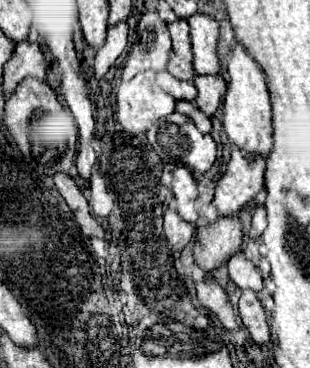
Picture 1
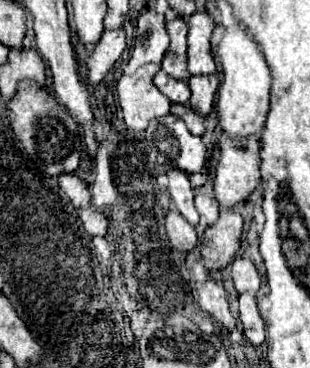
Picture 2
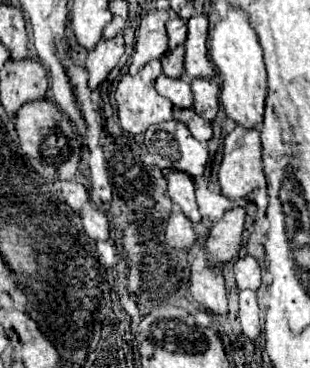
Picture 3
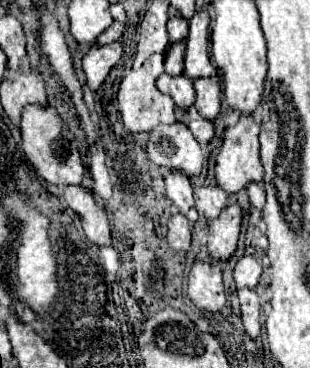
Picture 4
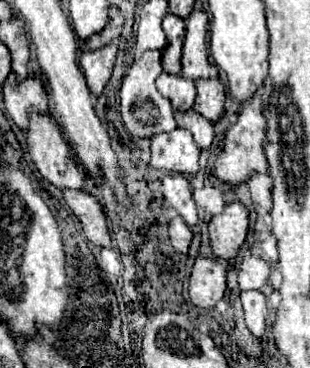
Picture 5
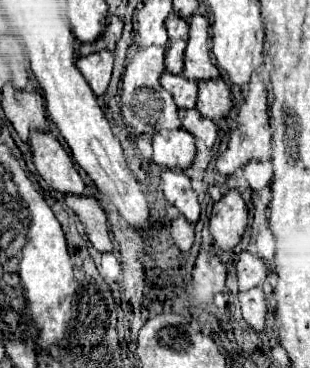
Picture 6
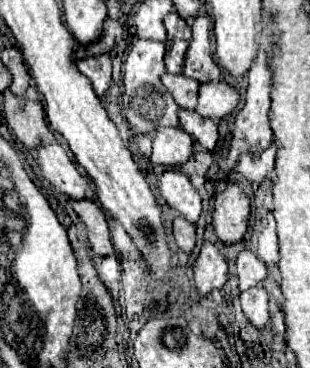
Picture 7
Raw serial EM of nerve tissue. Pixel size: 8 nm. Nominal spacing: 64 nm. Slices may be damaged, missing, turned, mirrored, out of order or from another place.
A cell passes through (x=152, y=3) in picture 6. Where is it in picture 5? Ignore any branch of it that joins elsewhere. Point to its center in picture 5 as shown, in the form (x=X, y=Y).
(x=150, y=35)

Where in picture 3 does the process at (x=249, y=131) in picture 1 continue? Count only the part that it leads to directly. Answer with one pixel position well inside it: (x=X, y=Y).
(x=236, y=52)

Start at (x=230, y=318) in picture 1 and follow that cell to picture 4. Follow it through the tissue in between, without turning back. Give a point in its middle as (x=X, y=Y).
(x=207, y=290)

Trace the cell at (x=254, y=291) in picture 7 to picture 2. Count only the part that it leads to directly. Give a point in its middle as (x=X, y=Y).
(x=254, y=327)

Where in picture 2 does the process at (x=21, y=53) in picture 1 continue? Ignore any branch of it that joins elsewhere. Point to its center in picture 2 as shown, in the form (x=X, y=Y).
(x=24, y=64)

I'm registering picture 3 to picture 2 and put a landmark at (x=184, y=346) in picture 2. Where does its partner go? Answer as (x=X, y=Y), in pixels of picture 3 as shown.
(x=178, y=337)

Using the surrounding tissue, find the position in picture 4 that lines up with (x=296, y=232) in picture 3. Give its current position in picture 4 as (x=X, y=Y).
(x=292, y=233)

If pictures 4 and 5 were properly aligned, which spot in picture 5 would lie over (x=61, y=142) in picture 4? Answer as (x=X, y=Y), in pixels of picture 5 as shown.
(x=62, y=142)

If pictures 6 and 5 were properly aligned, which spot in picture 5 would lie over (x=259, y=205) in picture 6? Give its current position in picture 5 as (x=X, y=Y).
(x=263, y=208)

